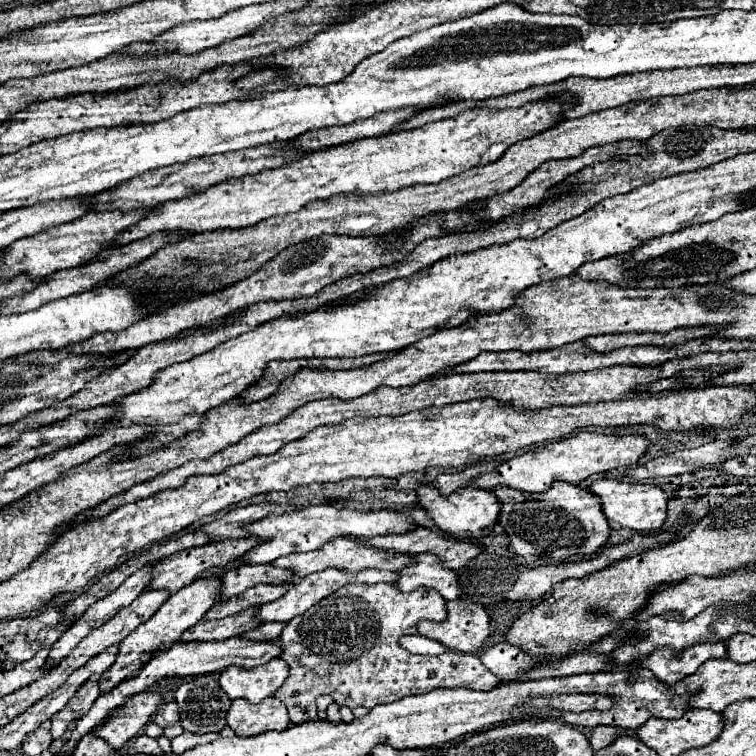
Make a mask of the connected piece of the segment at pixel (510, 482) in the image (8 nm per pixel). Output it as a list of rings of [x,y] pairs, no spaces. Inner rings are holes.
[[[581,431],[575,437],[543,443],[535,447],[533,451],[527,451],[519,457],[513,457],[505,463],[501,463],[493,473],[479,475],[473,479],[473,485],[479,489],[493,489],[495,485],[505,485],[519,491],[539,493],[551,487],[553,481],[567,481],[579,485],[583,479],[595,475],[595,473],[607,473],[619,467],[631,467],[637,465],[641,455],[647,451],[651,441],[643,435],[601,435],[601,433],[587,433]]]

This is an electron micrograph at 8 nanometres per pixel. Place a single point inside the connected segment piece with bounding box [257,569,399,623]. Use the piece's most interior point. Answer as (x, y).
(306, 592)

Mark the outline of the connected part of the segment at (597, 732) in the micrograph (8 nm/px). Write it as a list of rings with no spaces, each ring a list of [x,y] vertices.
[[[607,725],[595,727],[591,737],[589,737],[589,745],[591,745],[593,751],[599,751],[599,749],[607,747],[619,735],[623,735],[623,729],[615,729],[615,727],[607,727]]]

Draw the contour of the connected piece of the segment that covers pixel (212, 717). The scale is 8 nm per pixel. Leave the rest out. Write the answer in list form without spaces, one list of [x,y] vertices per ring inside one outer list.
[[[199,675],[179,685],[175,703],[179,705],[179,721],[185,731],[209,733],[225,727],[231,699],[223,693],[215,677]]]

